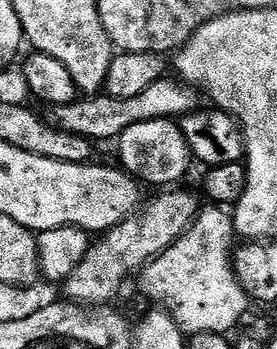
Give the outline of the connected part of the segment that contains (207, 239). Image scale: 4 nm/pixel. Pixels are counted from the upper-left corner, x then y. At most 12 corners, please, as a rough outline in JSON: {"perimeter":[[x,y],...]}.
{"perimeter":[[200,208],[156,257],[142,296],[253,305],[235,274],[234,216]]}

